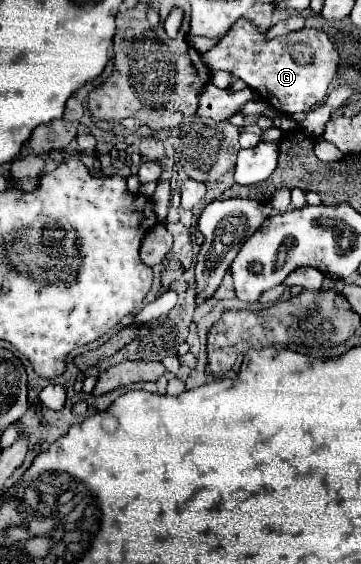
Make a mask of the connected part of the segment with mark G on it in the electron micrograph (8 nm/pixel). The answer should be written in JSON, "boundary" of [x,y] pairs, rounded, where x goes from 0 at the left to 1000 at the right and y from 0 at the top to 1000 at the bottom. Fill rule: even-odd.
{"boundary":[[[676,32],[637,50],[604,82],[560,96],[560,103],[587,128],[632,124],[648,138],[665,138],[704,156],[731,181],[798,206],[859,199],[870,184],[892,181],[942,117],[931,82],[909,71],[903,57],[881,50],[842,50],[781,67],[737,71],[737,60]]]}

